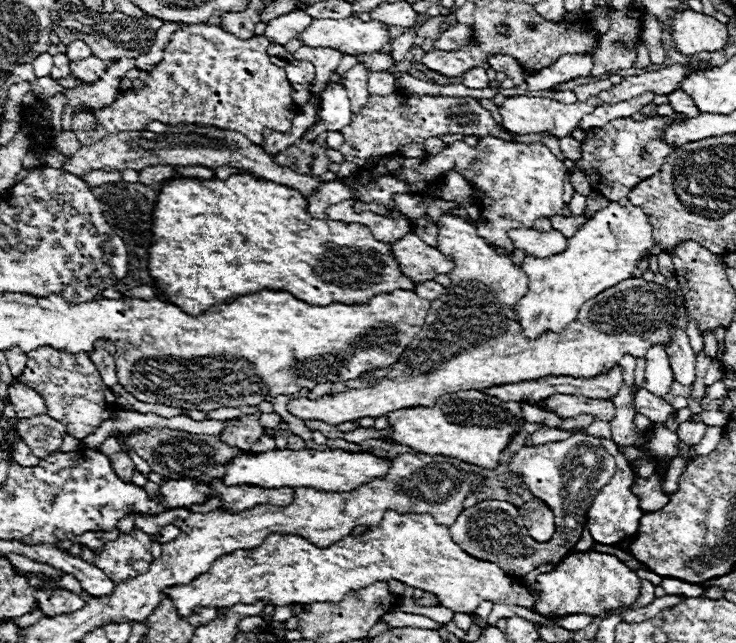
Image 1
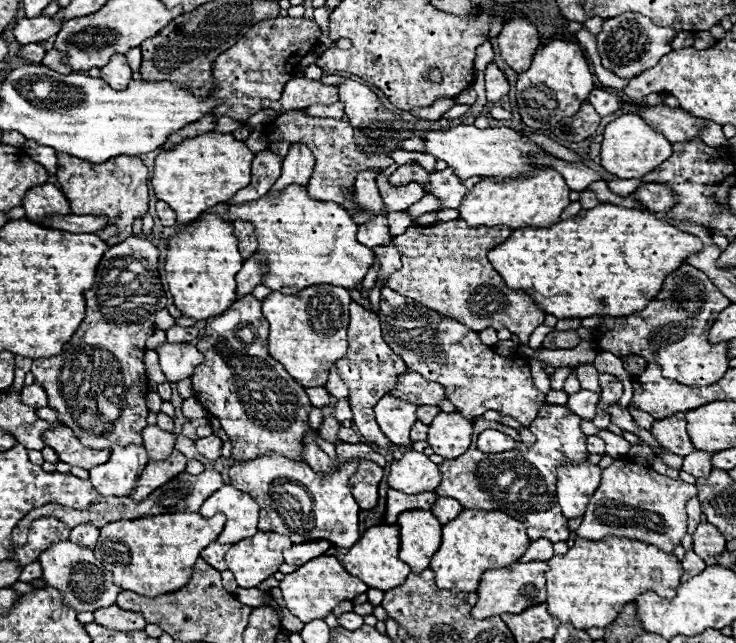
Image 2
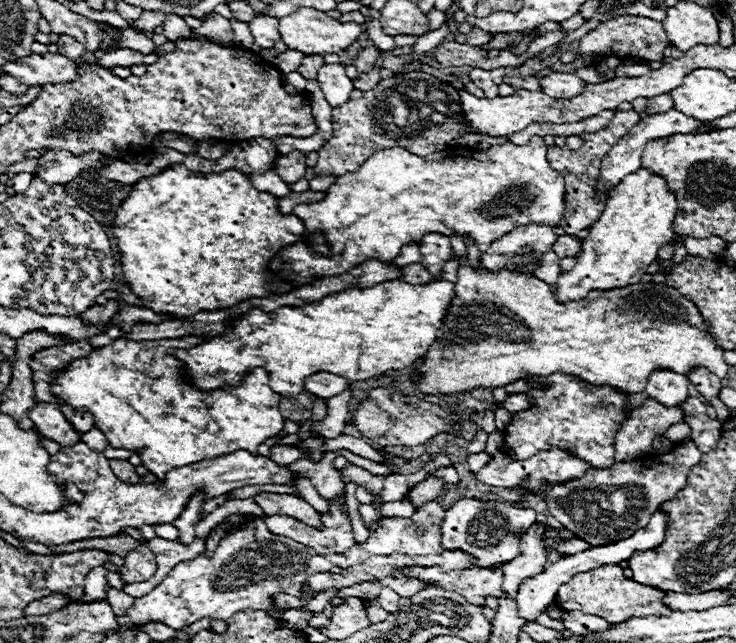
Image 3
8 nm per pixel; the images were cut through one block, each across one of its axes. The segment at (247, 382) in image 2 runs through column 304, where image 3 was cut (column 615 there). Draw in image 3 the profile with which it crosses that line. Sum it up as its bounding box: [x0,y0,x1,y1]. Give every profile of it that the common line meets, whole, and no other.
[504,372,628,468]

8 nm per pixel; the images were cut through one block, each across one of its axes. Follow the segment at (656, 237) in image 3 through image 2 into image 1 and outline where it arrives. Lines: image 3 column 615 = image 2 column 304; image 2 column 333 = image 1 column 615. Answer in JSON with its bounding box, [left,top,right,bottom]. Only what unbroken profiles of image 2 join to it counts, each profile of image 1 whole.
[516,204,652,338]

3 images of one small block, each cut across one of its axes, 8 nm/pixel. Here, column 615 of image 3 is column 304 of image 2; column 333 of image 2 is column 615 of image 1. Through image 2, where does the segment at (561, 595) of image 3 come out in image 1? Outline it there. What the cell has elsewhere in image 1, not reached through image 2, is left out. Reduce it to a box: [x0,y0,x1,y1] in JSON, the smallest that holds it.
[536,552,640,616]

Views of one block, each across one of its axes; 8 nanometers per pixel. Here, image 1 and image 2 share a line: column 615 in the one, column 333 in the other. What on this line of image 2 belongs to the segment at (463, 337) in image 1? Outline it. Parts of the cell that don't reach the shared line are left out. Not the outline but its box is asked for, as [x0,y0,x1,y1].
[262,284,352,388]

